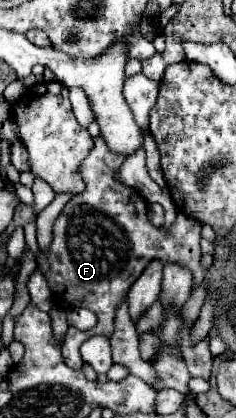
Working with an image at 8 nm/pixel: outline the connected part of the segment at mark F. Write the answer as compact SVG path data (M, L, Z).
M102 137L94 139L90 155L80 165L78 173L86 183L86 193L72 197L58 219L54 221L54 241L48 253L38 253L38 265L44 271L50 289L70 301L78 303L98 315L98 323L90 331L80 331L69 327L66 341L62 345L62 355L66 365L80 369L80 345L92 335L110 335L114 329L114 313L118 301L124 299L130 285L140 277L142 269L154 257L162 261L176 261L192 269L194 283L206 279L206 271L200 263L200 229L202 225L180 213L172 223L172 233L158 229L148 219L148 203L144 197L118 181L118 169L124 163L122 153L112 153Z

